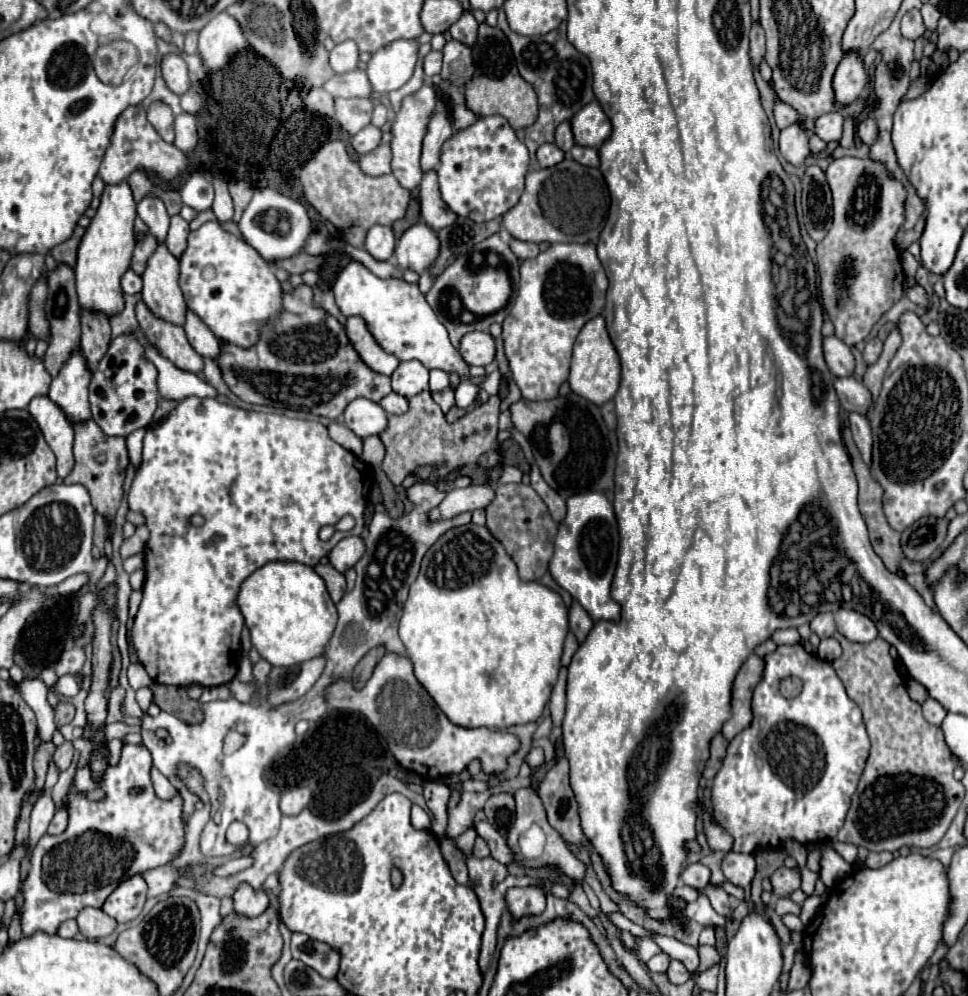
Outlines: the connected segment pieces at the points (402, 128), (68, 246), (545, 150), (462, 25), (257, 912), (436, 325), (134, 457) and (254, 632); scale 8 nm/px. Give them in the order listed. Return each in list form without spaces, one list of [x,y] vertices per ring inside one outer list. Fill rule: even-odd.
[[[427,80],[415,94],[403,98],[401,110],[395,112],[395,116],[391,118],[391,154],[393,154],[391,170],[393,176],[399,180],[399,184],[407,190],[417,188],[423,176],[419,168],[419,154],[421,154],[421,142],[427,134],[429,118],[435,114],[435,104],[437,104],[437,90],[431,84],[431,80]]]
[[[77,226],[75,228],[75,232],[73,232],[73,236],[69,238],[69,240],[65,240],[65,242],[61,242],[59,246],[55,246],[53,250],[51,250],[51,256],[55,258],[55,262],[63,262],[63,264],[69,264],[69,266],[75,266],[75,258],[77,258],[77,242],[81,240],[81,236],[83,236],[83,228],[81,226]]]
[[[541,144],[539,150],[537,150],[537,162],[539,162],[541,168],[555,166],[563,158],[565,158],[565,154],[561,154],[561,150],[557,150],[555,144]]]
[[[465,10],[463,12],[463,16],[449,28],[449,32],[451,32],[451,36],[455,38],[455,40],[459,40],[459,42],[463,42],[463,44],[467,44],[467,46],[473,46],[473,42],[475,42],[475,38],[477,38],[477,20],[473,18],[473,14],[469,12],[469,10]]]
[[[241,886],[233,896],[235,912],[245,918],[257,918],[269,908],[271,900],[263,890],[253,890],[251,886]]]
[[[351,260],[337,276],[333,284],[333,294],[337,300],[337,306],[345,316],[361,316],[365,318],[371,334],[381,344],[381,348],[389,354],[395,354],[399,360],[419,360],[429,370],[445,370],[445,372],[457,372],[463,382],[463,400],[457,400],[459,408],[469,408],[477,394],[479,386],[469,382],[469,368],[459,356],[457,348],[449,342],[445,326],[439,322],[439,318],[433,314],[431,306],[427,304],[425,296],[421,294],[417,284],[409,284],[405,280],[393,282],[377,278],[373,272],[369,272],[361,262]]]
[[[141,428],[141,429],[135,430],[126,438],[129,460],[134,465],[135,469],[141,463],[143,438],[144,438],[145,432],[146,432],[146,429]]]
[[[267,562],[243,580],[235,604],[245,618],[253,646],[271,666],[293,666],[321,656],[337,622],[325,582],[311,566],[299,562]]]

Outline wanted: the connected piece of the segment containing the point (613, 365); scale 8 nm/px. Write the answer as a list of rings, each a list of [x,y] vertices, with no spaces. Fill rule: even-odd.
[[[597,316],[593,320],[589,320],[581,334],[575,340],[575,348],[573,348],[573,360],[571,360],[571,374],[569,374],[569,386],[573,390],[573,394],[601,406],[605,402],[609,402],[617,388],[619,388],[619,380],[621,380],[621,366],[619,366],[619,356],[609,340],[609,334],[605,330],[605,320],[603,316]]]

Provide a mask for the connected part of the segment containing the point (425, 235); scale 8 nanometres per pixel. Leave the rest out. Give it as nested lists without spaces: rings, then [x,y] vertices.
[[[425,222],[413,224],[397,240],[393,258],[401,270],[415,270],[419,274],[425,272],[433,264],[433,258],[437,258],[435,230],[429,230],[429,226],[425,226]]]

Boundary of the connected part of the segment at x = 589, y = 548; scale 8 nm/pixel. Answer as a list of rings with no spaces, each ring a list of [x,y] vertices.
[[[577,494],[567,498],[567,516],[555,536],[555,552],[549,564],[553,580],[577,600],[593,622],[619,622],[621,606],[611,598],[611,580],[617,568],[619,534],[613,506],[603,494]]]

